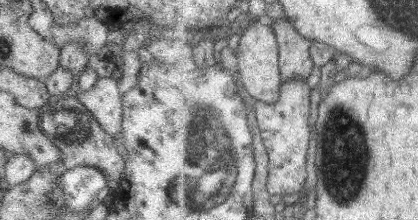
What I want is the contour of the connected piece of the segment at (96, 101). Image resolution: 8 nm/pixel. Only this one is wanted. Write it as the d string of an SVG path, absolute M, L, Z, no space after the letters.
M99 80L84 92L77 92L76 97L82 102L101 128L111 136L122 130L122 119L126 114L123 95L119 91L119 81Z

